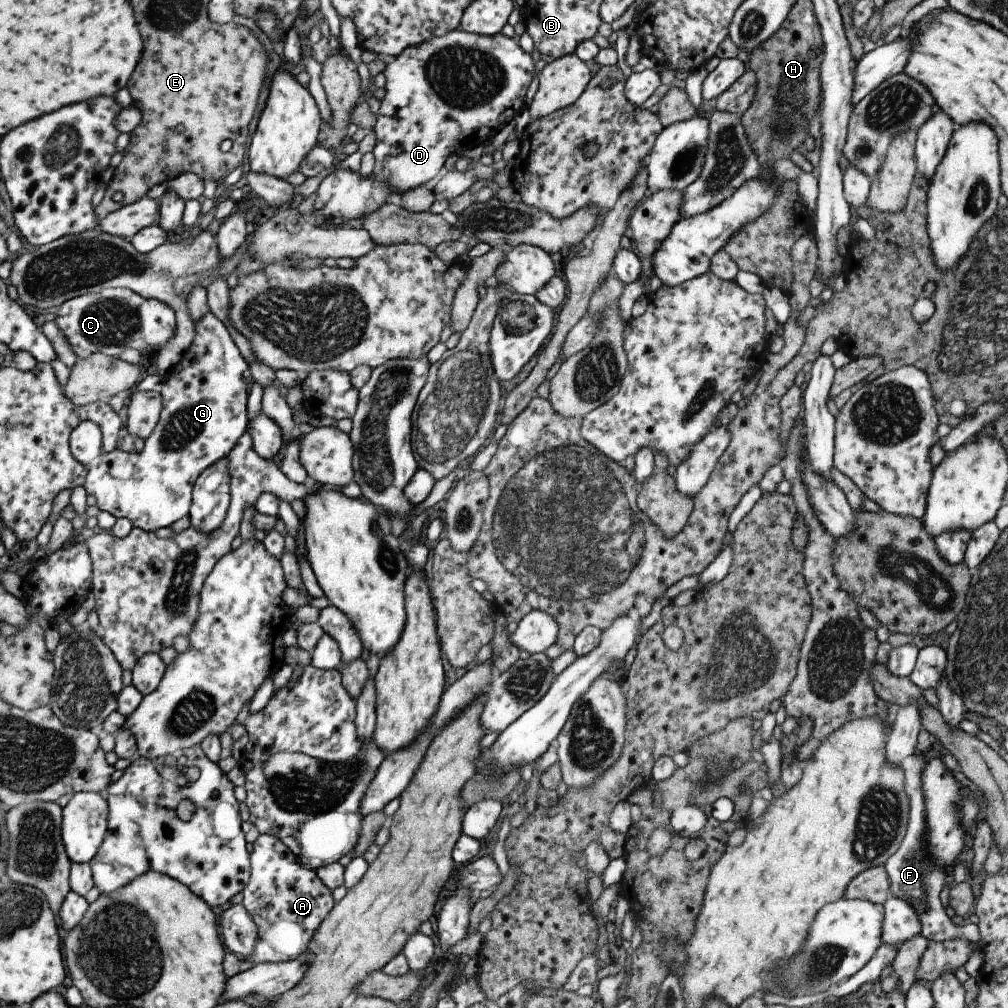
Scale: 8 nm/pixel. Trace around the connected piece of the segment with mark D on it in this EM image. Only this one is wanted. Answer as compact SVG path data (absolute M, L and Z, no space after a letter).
M457 28L403 49L382 71L385 94L372 128L376 140L371 151L375 161L370 173L373 180L387 184L391 192L407 192L435 178L447 156L489 142L503 124L527 107L525 92L533 86L534 72L529 53L501 32L485 36Z

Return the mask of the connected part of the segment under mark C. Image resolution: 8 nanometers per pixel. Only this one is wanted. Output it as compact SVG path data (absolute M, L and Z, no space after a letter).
M127 288L101 289L71 298L57 307L55 326L61 330L67 346L78 359L101 353L117 357L125 348L142 350L147 346L160 348L173 338L176 320L173 310L165 302L141 298Z

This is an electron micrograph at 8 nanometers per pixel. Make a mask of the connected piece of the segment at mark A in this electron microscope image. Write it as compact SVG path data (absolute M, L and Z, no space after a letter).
M259 833L249 853L250 875L241 890L240 903L256 924L257 939L251 956L243 956L245 966L259 963L278 963L297 959L306 952L311 936L334 902L314 870L309 870L291 854L275 836Z

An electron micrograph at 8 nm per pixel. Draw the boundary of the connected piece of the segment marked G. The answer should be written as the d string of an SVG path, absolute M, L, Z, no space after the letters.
M205 313L194 324L191 344L181 356L181 362L165 374L161 380L159 394L162 406L157 424L144 440L140 452L125 452L121 448L113 450L100 448L100 430L94 422L83 421L71 430L69 450L71 456L87 468L87 476L82 482L85 492L93 495L99 510L109 512L116 519L126 518L133 527L145 532L167 528L182 516L187 516L191 504L191 491L195 479L213 462L217 462L235 446L235 442L247 429L246 402L252 376L249 366L229 336L227 329L213 314Z

